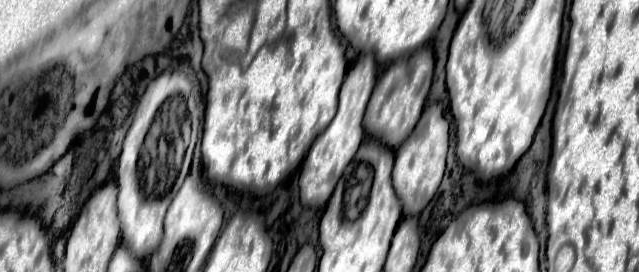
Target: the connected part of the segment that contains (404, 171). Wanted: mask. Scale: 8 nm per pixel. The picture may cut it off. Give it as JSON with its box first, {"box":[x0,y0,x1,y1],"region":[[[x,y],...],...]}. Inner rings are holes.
{"box":[392,106,448,218],"region":[[[426,106],[418,126],[396,152],[396,162],[392,172],[394,190],[402,202],[404,218],[420,216],[420,212],[436,196],[442,176],[446,172],[446,152],[448,152],[448,122],[444,120],[440,106]]]}

